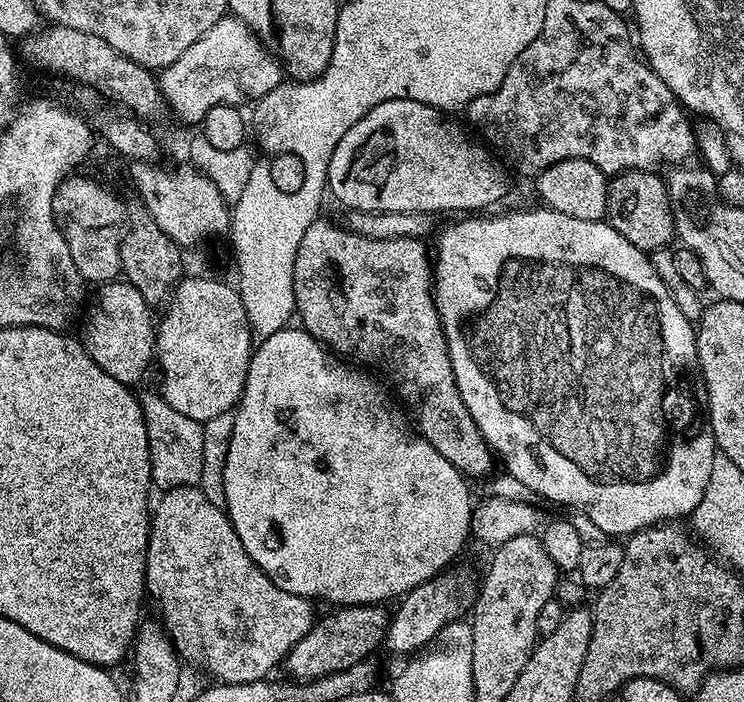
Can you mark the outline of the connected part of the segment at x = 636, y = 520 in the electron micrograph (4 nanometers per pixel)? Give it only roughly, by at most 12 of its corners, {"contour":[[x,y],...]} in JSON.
{"contour":[[553,208],[435,237],[456,385],[605,537],[718,454],[649,253]]}

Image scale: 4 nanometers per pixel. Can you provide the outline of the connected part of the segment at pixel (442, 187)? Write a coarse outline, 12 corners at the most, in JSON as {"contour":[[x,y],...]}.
{"contour":[[379,103],[339,139],[349,211],[486,210],[503,163],[441,109]]}

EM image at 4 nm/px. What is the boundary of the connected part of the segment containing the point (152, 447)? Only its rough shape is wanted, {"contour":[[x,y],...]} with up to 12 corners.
{"contour":[[157,391],[138,399],[153,485],[197,487],[205,425]]}

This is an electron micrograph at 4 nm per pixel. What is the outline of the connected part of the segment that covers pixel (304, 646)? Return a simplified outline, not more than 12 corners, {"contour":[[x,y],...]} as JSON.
{"contour":[[337,607],[288,651],[293,681],[362,662],[383,645],[390,612]]}

